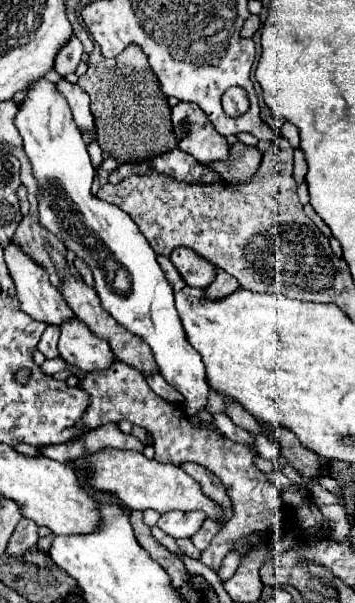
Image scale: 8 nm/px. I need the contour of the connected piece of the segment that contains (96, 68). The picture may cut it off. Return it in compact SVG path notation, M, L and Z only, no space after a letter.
M95 43L93 52L89 54L89 70L79 76L77 84L89 94L91 98L91 114L95 118L97 126L97 142L101 150L107 156L113 156L117 162L137 162L137 160L149 160L157 154L163 154L167 150L173 150L177 146L177 140L173 136L171 128L171 108L167 104L165 94L161 92L161 84L155 78L147 56L143 50L135 44L129 44L117 58L103 58L100 47Z

